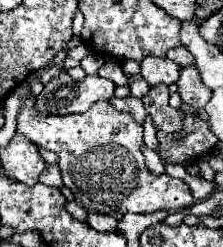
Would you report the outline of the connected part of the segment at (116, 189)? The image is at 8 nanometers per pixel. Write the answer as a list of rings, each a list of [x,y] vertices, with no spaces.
[[[32,94],[24,100],[18,114],[18,132],[36,146],[48,148],[58,156],[64,186],[74,192],[76,202],[88,212],[118,218],[128,212],[178,212],[194,204],[194,196],[184,180],[172,178],[166,172],[156,176],[148,170],[142,154],[144,128],[132,118],[132,114],[116,110],[110,102],[94,102],[94,106],[84,114],[46,116],[32,110],[34,100]]]

